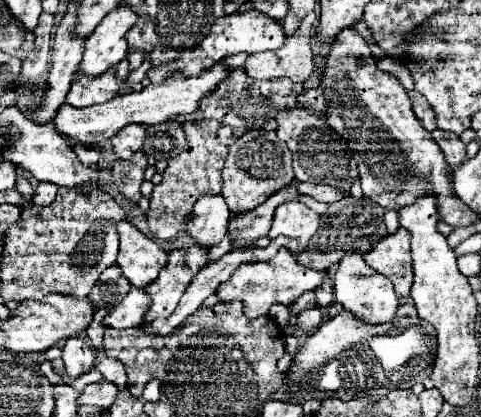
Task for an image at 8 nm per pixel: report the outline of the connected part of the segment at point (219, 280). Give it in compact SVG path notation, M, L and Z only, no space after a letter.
M275 246L251 248L249 252L231 250L225 256L221 256L217 262L207 264L207 268L203 268L197 274L197 278L193 280L191 288L181 298L175 314L169 316L169 318L159 318L155 322L149 322L151 332L155 332L155 334L169 334L169 332L173 332L177 326L181 326L185 322L185 318L189 314L193 314L205 302L205 298L209 298L223 282L227 282L241 264L261 262L261 260L269 260L273 256L275 256Z

